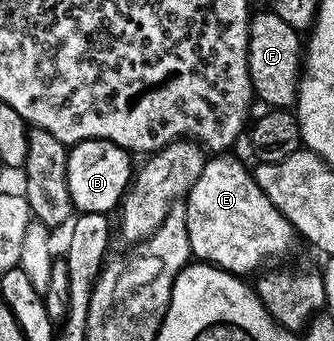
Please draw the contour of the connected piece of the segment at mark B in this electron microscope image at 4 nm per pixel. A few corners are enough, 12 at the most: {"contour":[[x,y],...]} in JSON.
{"contour":[[77,141],[66,155],[79,214],[119,208],[131,154],[111,141]]}

